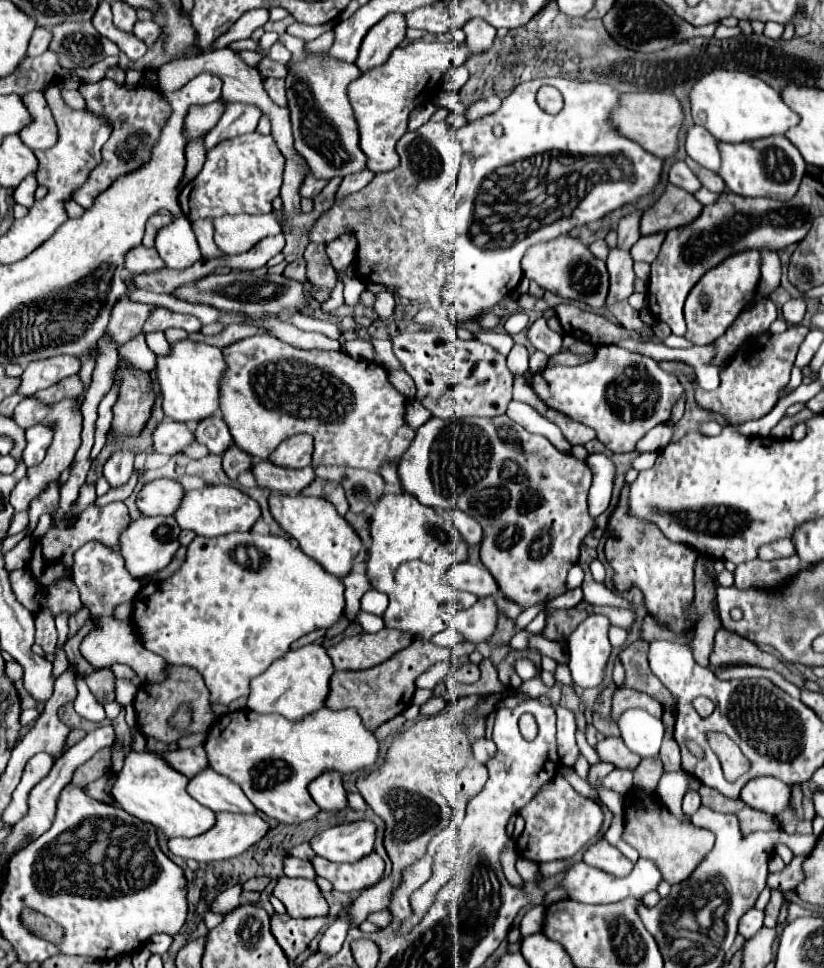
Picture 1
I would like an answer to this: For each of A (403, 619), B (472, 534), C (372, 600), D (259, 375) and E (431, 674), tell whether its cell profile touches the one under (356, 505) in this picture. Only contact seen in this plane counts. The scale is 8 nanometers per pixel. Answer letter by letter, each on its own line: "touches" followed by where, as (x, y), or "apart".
A: touches (373, 503)
B: apart
C: apart
D: touches (346, 466)
E: apart

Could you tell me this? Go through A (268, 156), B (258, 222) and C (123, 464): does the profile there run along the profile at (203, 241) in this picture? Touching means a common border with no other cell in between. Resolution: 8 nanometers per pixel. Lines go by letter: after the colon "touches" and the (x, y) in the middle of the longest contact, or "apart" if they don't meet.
A: touches (203, 218)
B: touches (213, 239)
C: apart

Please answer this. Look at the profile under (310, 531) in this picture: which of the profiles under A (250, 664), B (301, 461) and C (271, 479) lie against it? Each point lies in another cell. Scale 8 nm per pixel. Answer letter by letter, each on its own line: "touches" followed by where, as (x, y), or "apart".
A: touches (313, 559)
B: apart
C: touches (286, 493)

